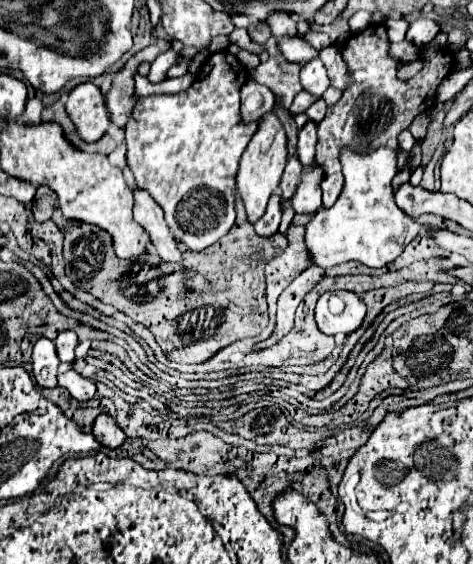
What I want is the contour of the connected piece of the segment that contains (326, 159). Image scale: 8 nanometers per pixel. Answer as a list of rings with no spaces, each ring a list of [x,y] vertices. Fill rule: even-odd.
[[[370,24],[360,34],[350,36],[348,42],[342,46],[342,56],[352,72],[352,86],[346,88],[342,98],[334,106],[330,106],[326,116],[322,118],[322,122],[318,122],[316,162],[324,168],[324,180],[322,180],[324,208],[332,206],[334,200],[342,192],[344,176],[342,176],[338,152],[344,144],[352,144],[354,148],[364,148],[364,150],[388,146],[398,152],[398,162],[400,162],[398,170],[404,166],[408,154],[398,148],[396,138],[402,130],[406,130],[410,126],[414,116],[432,108],[432,104],[436,102],[434,92],[446,76],[446,56],[442,54],[440,68],[434,68],[434,62],[426,62],[418,76],[414,76],[410,80],[400,80],[398,68],[402,62],[390,56],[390,38],[386,34],[384,24]],[[428,84],[432,84],[432,90]]]

